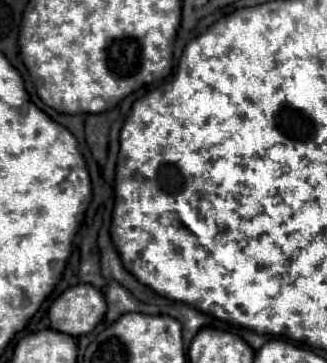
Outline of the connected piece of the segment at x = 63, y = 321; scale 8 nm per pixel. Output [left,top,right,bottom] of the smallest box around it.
[49,285,105,337]

